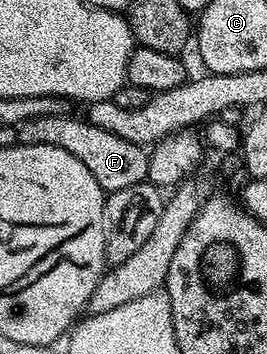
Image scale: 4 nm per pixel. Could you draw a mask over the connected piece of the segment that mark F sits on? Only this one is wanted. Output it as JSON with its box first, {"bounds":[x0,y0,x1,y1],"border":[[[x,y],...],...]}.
{"bounds":[18,116,149,192],"border":[[[34,116],[18,128],[19,145],[50,144],[70,152],[70,156],[78,156],[78,160],[90,168],[90,176],[98,180],[105,192],[130,188],[130,184],[138,184],[147,179],[149,151],[145,147],[130,144],[130,140],[122,140],[122,136],[114,136],[114,132],[106,132],[103,128],[94,128],[94,124],[83,117],[76,117]]]}

